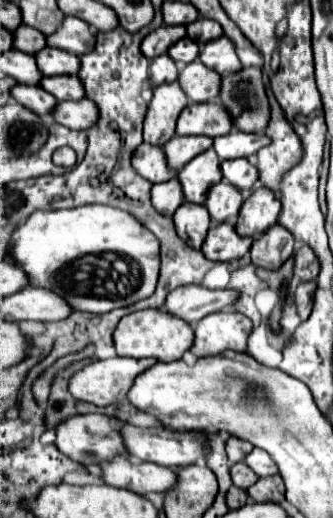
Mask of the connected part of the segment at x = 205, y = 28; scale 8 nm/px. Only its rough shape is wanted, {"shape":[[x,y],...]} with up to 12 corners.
{"shape":[[209,18],[187,24],[187,36],[209,42],[223,34],[221,24]]}

